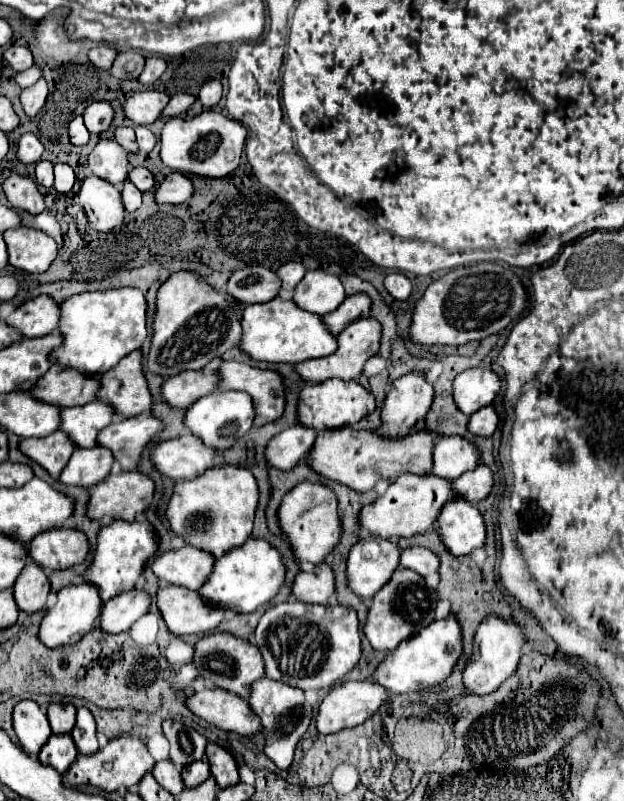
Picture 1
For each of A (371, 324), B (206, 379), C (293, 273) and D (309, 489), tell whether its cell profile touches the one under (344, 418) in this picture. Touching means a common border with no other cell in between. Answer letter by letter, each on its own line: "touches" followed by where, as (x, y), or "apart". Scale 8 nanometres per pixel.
A: touches (331, 378)
B: apart
C: apart
D: apart

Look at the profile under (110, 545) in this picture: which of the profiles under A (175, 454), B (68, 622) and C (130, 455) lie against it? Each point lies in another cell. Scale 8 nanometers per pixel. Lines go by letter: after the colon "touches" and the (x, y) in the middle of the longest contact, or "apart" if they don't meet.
A: apart
B: touches (98, 589)
C: apart

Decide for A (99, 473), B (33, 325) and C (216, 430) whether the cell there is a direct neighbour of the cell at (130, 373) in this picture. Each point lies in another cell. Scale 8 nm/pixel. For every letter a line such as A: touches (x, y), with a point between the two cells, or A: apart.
A: apart
B: apart
C: apart

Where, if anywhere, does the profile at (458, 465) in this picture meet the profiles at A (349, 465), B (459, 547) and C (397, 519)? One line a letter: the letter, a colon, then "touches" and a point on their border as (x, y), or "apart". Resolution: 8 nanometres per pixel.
A: touches (432, 454)
B: apart
C: touches (441, 477)

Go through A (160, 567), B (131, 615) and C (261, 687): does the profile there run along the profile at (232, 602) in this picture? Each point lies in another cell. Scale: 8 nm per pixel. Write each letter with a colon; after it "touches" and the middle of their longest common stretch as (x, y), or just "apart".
A: touches (210, 575)
B: apart
C: apart

